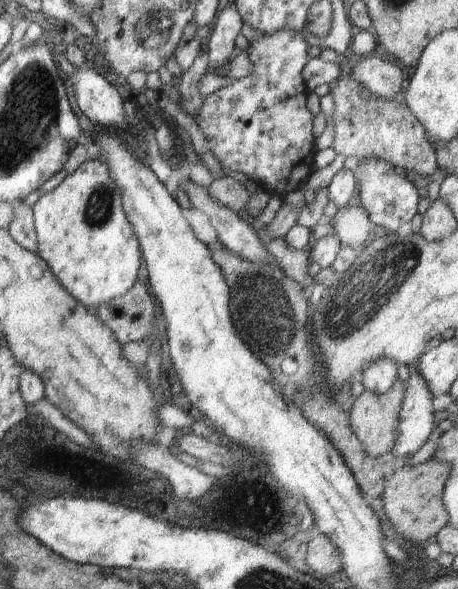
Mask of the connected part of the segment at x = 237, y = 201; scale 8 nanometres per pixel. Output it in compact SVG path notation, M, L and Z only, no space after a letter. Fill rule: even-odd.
M231 177L214 180L206 190L217 204L234 213L245 209L250 198L245 186Z

